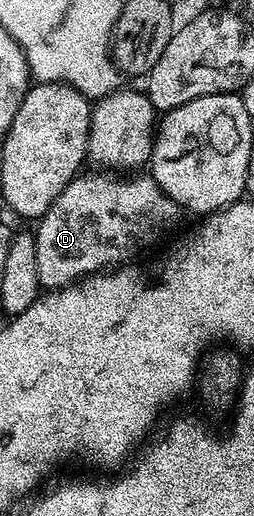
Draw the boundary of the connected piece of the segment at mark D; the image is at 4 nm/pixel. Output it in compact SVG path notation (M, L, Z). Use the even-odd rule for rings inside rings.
M93 171L73 178L63 187L51 207L36 222L35 263L37 274L46 290L63 289L94 273L108 271L132 262L145 244L153 245L173 224L183 209L171 200L157 185L153 176L114 175L109 171Z

